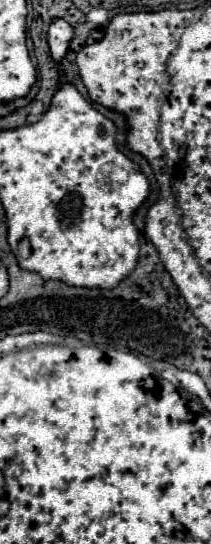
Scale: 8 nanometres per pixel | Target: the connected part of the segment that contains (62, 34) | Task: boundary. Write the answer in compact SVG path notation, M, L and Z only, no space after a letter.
M54 20L48 32L48 44L50 44L50 54L54 60L64 58L64 54L68 52L68 42L72 40L74 28L66 22L66 20Z

